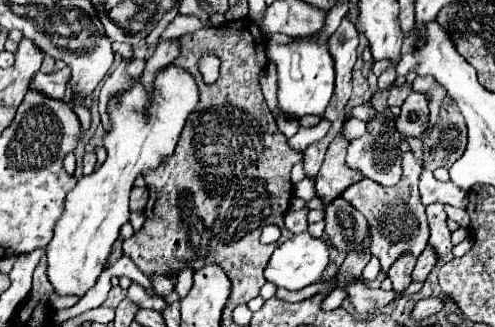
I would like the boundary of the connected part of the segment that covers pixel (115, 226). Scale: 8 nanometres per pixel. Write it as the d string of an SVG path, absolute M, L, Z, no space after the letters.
M175 64L155 72L153 90L147 90L139 76L129 90L109 98L107 116L111 130L103 136L107 160L93 174L79 178L77 186L67 194L63 218L55 224L55 236L47 244L47 274L57 294L83 296L93 288L119 238L119 228L129 220L129 192L133 180L143 176L143 172L159 168L175 152L185 122L197 104L199 88L195 78Z

